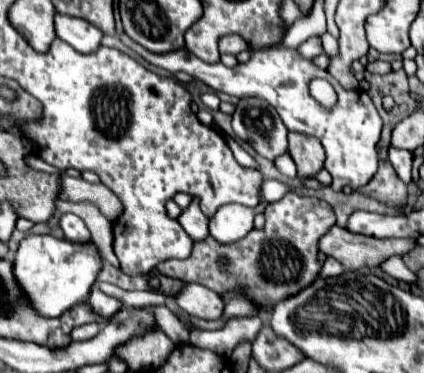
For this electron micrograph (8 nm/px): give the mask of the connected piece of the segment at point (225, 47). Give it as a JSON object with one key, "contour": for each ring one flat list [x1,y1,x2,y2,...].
{"contour":[[238,34,222,36,220,42,218,42,218,46,220,46,220,54,234,54,234,56,236,56,238,52,242,52,242,50,248,48,246,42,242,42,242,38,238,38]]}

